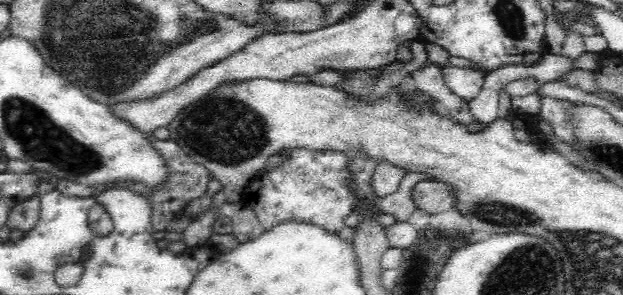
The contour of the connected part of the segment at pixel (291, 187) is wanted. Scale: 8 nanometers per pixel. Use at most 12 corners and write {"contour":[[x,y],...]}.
{"contour":[[292,152],[242,204],[265,231],[336,235],[362,205],[349,159]]}

